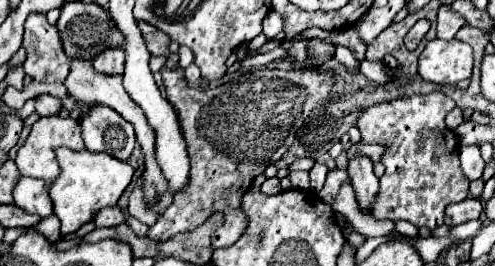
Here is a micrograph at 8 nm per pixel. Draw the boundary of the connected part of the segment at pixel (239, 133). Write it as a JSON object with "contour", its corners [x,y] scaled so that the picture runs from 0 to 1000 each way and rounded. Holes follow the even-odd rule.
{"contour":[[[297,83],[277,90],[289,120],[297,188],[309,211],[337,211],[333,256],[325,256],[325,286],[337,331],[337,376],[362,429],[386,602],[378,707],[349,729],[345,774],[321,812],[317,842],[301,857],[301,895],[341,902],[362,872],[390,872],[422,820],[426,797],[442,789],[455,805],[455,850],[446,857],[446,925],[463,925],[495,865],[499,827],[487,797],[491,722],[507,699],[515,662],[531,654],[543,617],[576,579],[576,564],[592,541],[600,489],[628,436],[628,421],[669,376],[669,338],[685,293],[669,256],[644,263],[644,241],[673,218],[677,173],[644,143],[624,143],[624,218],[620,248],[608,263],[515,256],[438,331],[398,338],[378,323],[358,203],[341,195],[345,150],[337,143],[337,128]],[[584,429],[592,444],[592,474],[576,466],[572,451]]]}

